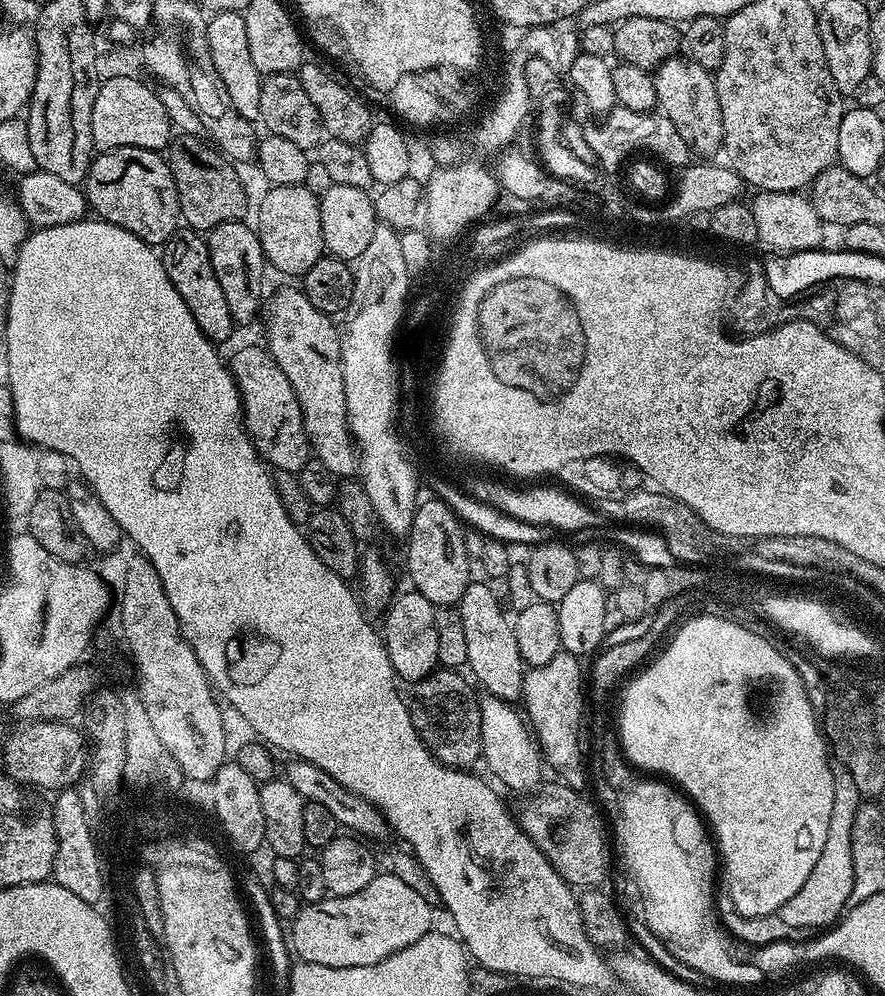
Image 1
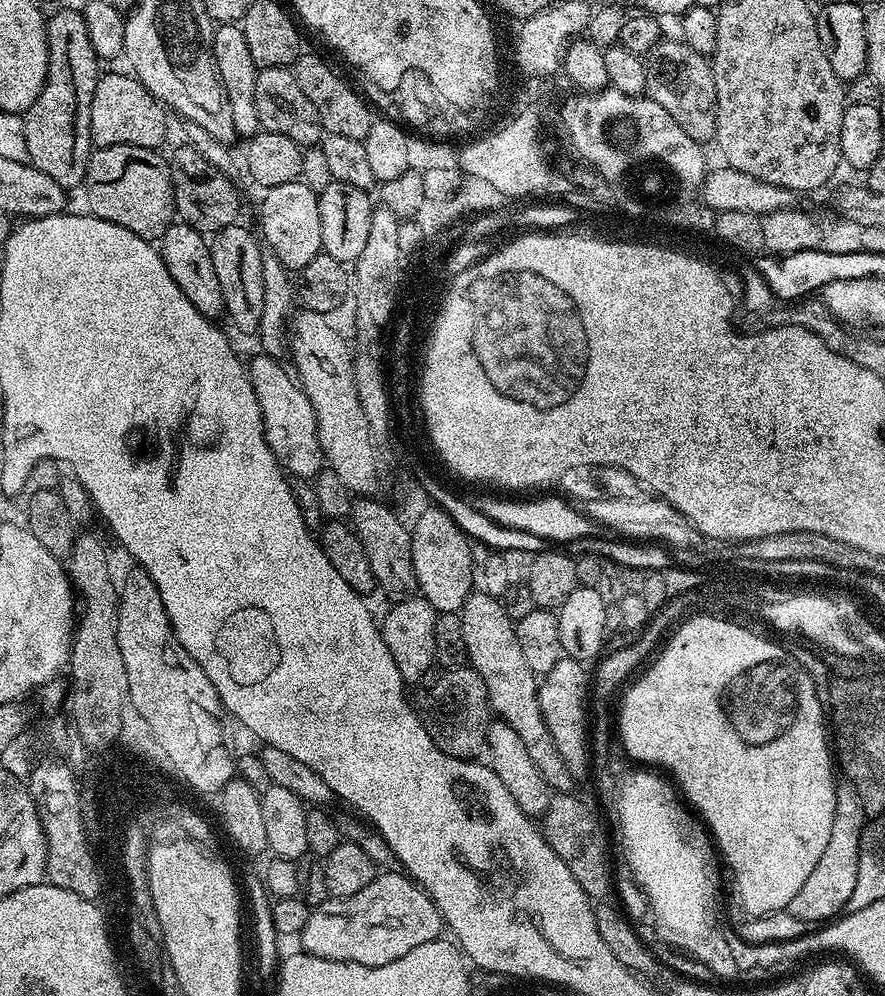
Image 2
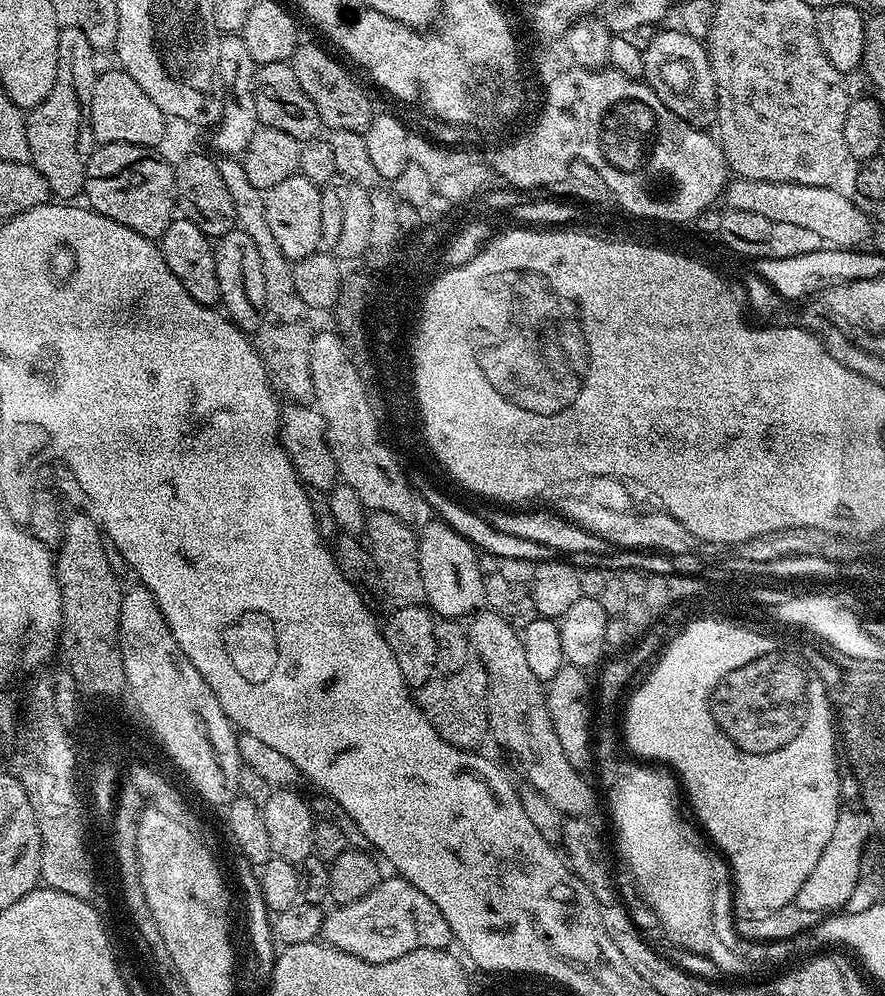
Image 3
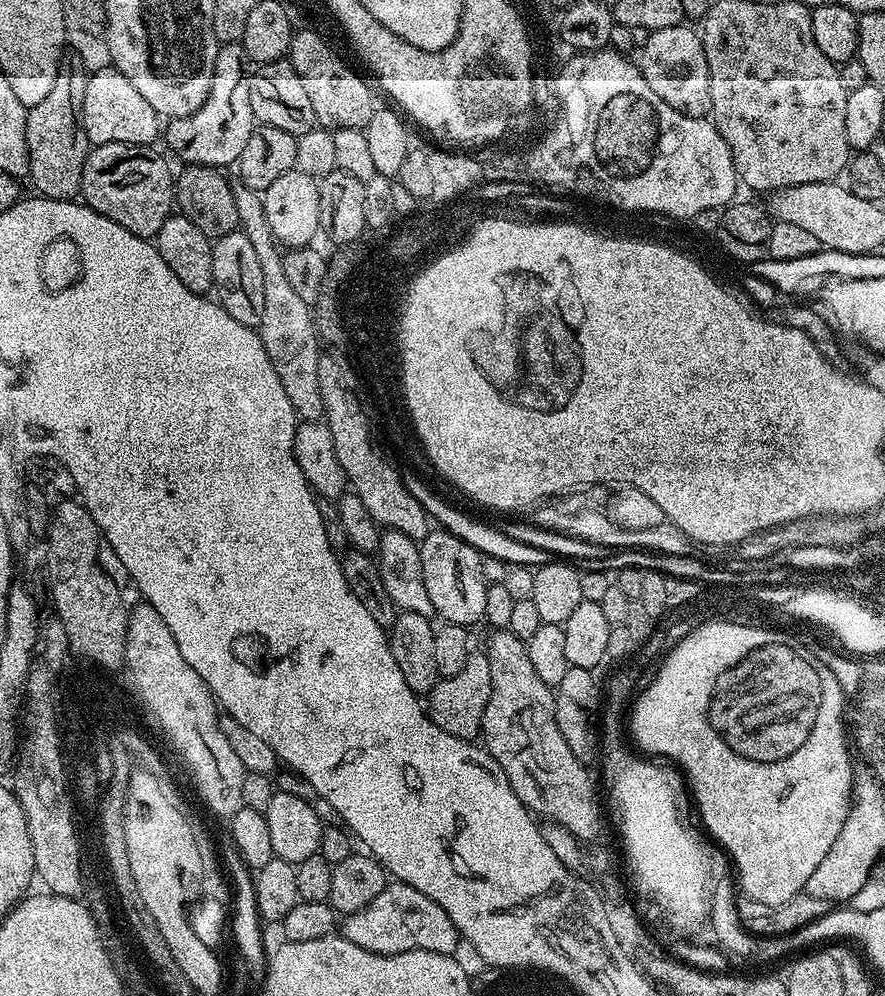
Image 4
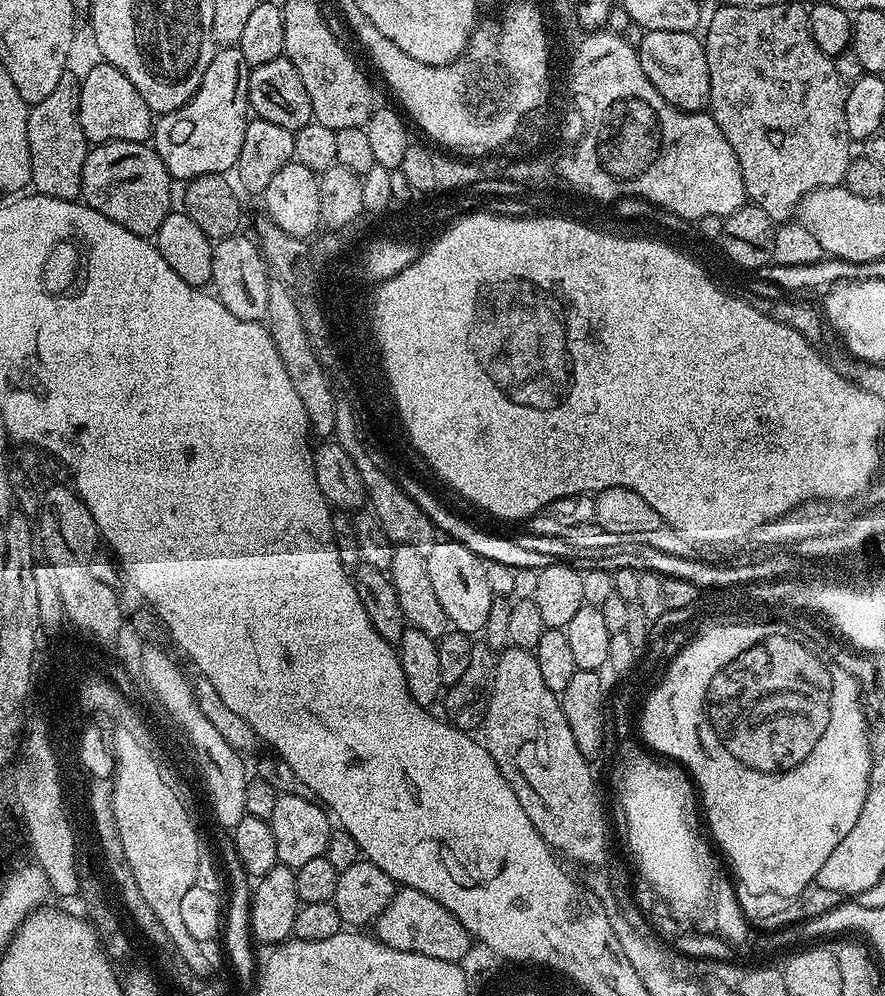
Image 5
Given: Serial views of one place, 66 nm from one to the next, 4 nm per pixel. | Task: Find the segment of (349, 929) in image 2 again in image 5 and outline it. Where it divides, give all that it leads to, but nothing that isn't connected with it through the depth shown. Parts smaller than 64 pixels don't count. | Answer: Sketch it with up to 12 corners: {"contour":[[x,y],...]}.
{"contour":[[405,887],[374,922],[394,950],[463,961],[446,906]]}

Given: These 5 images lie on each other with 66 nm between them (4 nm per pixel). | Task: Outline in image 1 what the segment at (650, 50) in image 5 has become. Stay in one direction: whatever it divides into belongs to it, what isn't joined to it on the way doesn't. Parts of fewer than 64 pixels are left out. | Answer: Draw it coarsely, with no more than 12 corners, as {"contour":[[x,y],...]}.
{"contour":[[677,54],[654,72],[659,111],[693,153],[721,151],[711,71]]}

